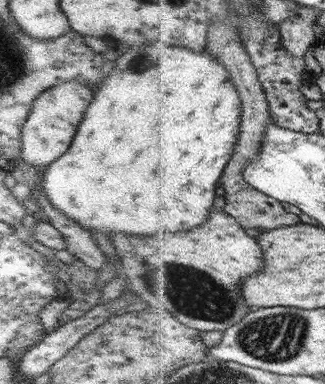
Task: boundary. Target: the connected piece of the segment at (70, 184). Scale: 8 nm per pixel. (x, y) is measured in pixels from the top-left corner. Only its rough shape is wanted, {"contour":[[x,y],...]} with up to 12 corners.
{"contour":[[128,49],[41,181],[98,233],[202,227],[242,133],[228,68]]}

